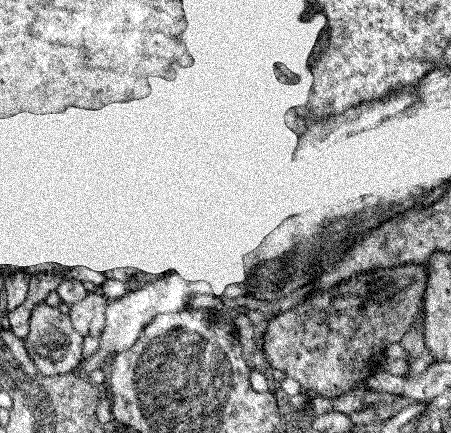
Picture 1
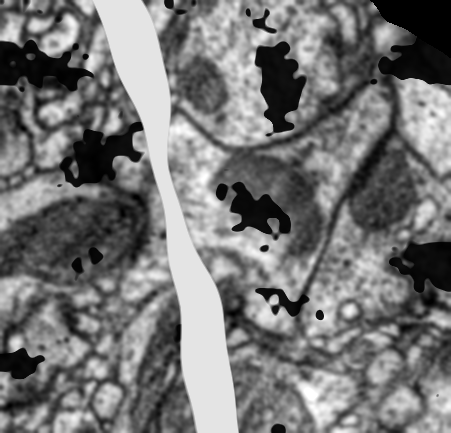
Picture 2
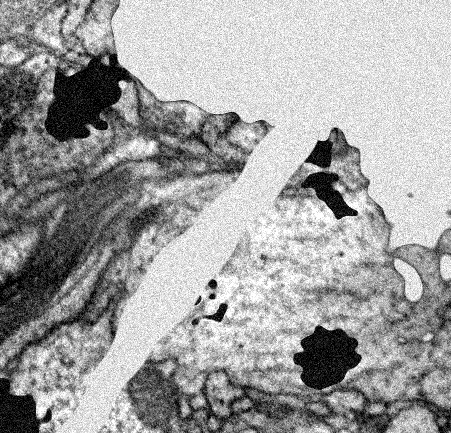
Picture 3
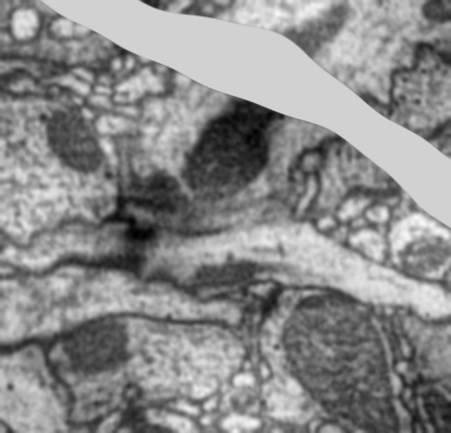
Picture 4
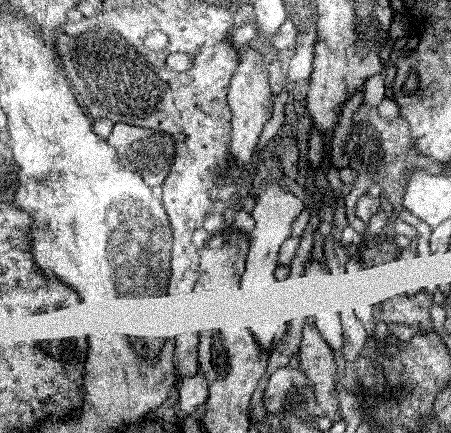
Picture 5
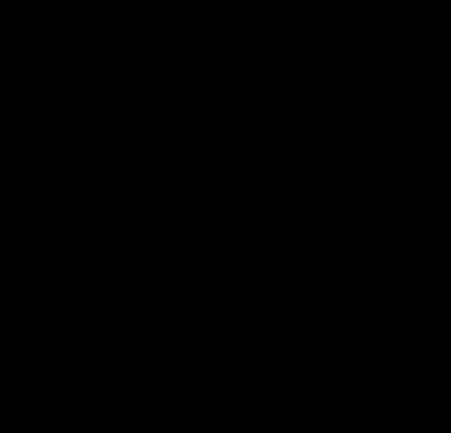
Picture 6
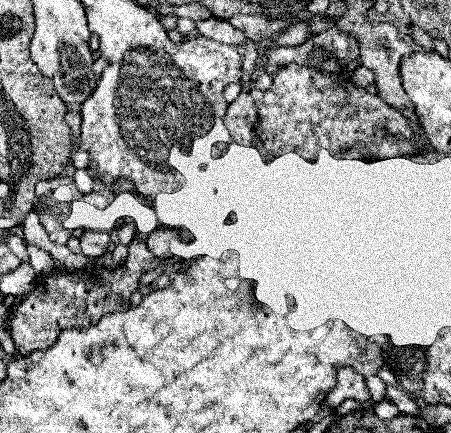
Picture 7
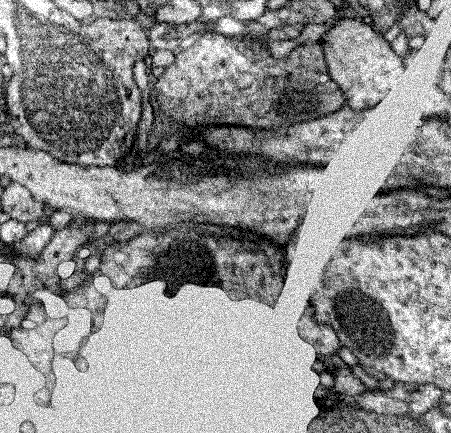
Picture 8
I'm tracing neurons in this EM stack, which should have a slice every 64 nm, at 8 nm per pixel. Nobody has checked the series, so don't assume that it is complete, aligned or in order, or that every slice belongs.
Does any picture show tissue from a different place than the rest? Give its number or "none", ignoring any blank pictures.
5

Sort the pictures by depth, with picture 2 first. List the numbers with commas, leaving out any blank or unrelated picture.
2, 4, 8, 1, 7, 3

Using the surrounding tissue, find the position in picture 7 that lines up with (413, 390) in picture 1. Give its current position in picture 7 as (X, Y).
(375, 45)

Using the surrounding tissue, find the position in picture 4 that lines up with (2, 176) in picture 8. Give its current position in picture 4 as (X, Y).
(393, 271)

